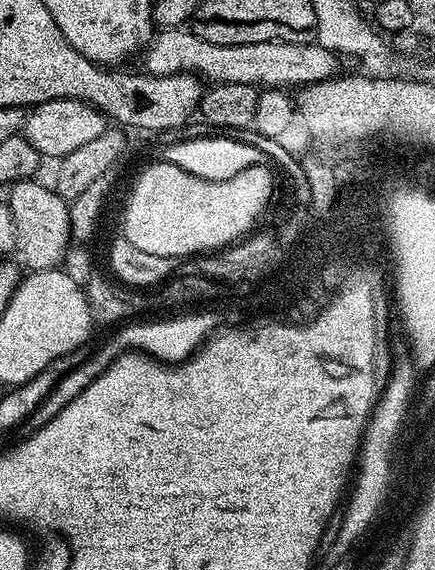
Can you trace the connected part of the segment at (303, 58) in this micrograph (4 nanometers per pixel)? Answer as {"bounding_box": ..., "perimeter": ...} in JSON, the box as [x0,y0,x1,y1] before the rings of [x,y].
{"bounding_box":[143,28,338,88],"perimeter":[[[188,28],[161,29],[143,51],[143,58],[143,69],[155,78],[194,74],[212,84],[250,84],[257,88],[293,88],[310,82],[323,82],[337,73],[338,62],[333,50],[315,41],[210,44],[210,40],[202,40]]]}

